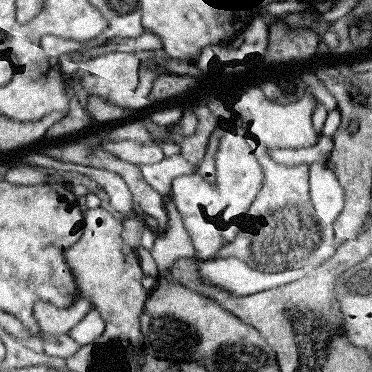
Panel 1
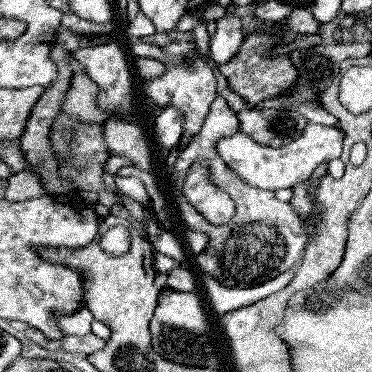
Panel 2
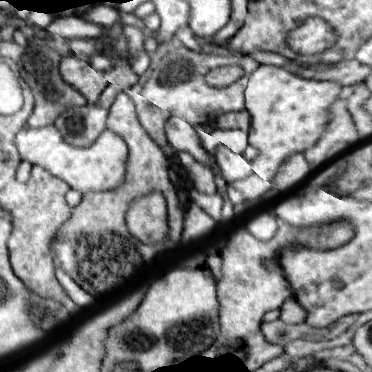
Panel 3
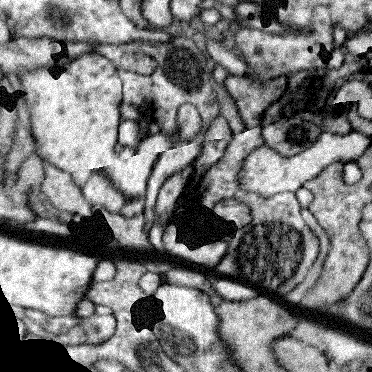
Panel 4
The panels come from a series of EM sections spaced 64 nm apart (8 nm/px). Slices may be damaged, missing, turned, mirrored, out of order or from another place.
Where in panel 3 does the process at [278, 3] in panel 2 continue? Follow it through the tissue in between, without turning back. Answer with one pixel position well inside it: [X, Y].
[106, 16]

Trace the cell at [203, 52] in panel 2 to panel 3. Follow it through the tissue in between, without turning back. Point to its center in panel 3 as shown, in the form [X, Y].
[173, 11]

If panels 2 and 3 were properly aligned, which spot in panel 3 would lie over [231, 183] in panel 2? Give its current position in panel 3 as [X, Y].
[120, 185]

